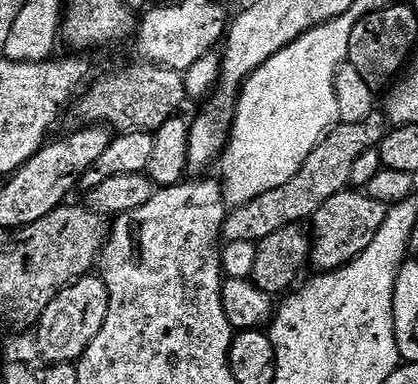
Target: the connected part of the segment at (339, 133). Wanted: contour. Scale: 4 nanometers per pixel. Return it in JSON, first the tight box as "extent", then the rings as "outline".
{"extent":[222,111,388,243],"outline":[[[379,111],[361,119],[361,123],[336,124],[320,140],[309,159],[305,159],[301,171],[297,171],[297,175],[293,175],[289,183],[281,183],[281,187],[265,191],[265,195],[257,195],[257,199],[244,205],[236,205],[228,212],[223,224],[222,240],[258,243],[261,239],[273,235],[273,231],[281,231],[281,227],[298,225],[314,217],[325,202],[333,199],[333,195],[344,192],[351,185],[353,162],[365,151],[379,146],[388,128],[386,116]]]}

